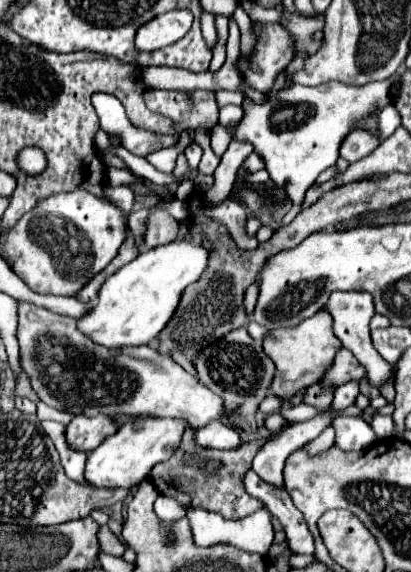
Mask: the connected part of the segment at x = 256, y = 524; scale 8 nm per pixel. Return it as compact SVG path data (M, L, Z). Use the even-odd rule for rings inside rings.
M187 508L187 518L195 520L195 524L191 524L191 532L193 532L193 540L197 546L213 546L213 544L231 544L237 546L245 552L255 552L255 554L263 554L267 556L267 548L273 542L273 528L271 528L271 514L267 512L267 508L257 510L255 514L243 518L243 520L225 520L223 516L215 514L215 512L207 512L207 510L195 510L195 508Z

